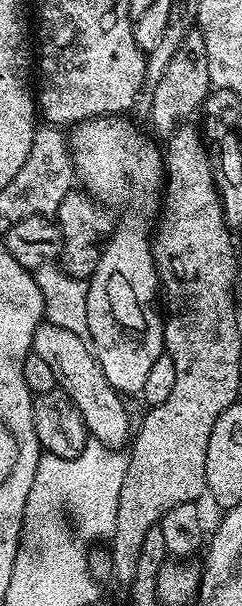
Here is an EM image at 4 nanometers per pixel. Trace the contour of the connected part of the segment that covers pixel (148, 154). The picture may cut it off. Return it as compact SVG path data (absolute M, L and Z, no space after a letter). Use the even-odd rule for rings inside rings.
M125 115L93 117L89 121L80 122L72 130L73 137L71 133L73 172L76 180L96 201L119 214L115 232L106 240L99 263L87 281L87 327L91 348L101 364L103 375L107 375L107 383L111 383L111 387L121 395L140 394L147 374L151 372L151 366L155 359L163 356L165 348L163 317L162 314L157 314L157 309L153 306L153 300L156 297L158 300L159 297L159 282L151 252L151 229L149 233L149 224L158 220L159 210L163 205L165 159L162 146L157 146L158 142L152 136L141 137L140 131L129 119Z

